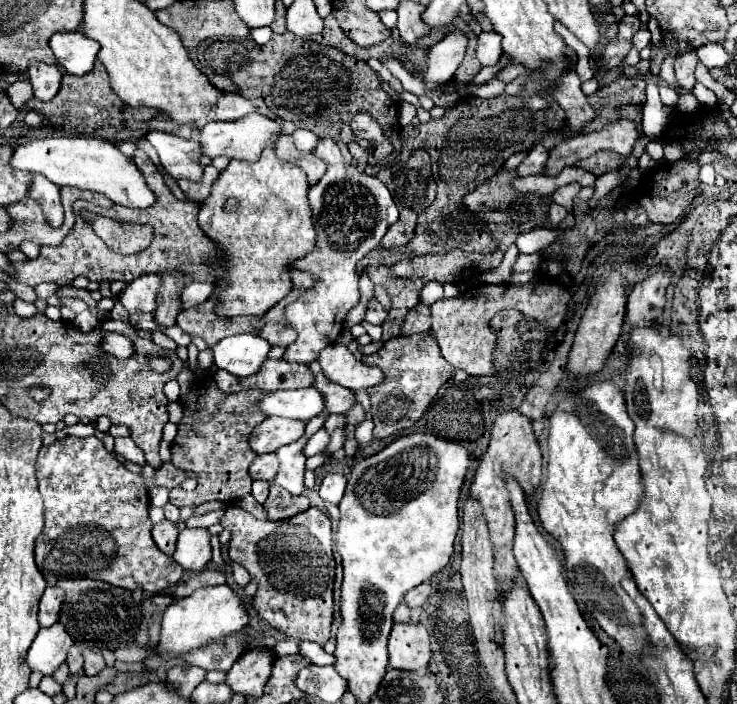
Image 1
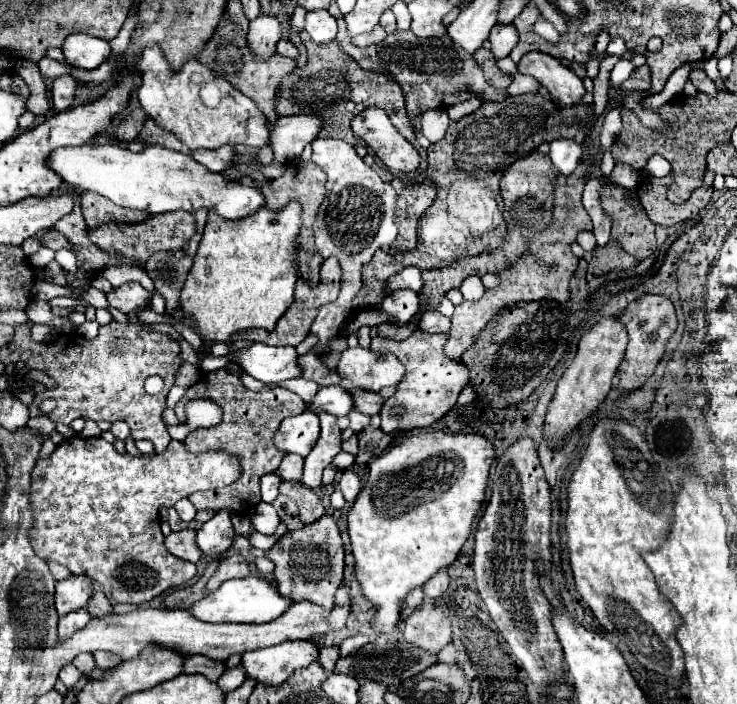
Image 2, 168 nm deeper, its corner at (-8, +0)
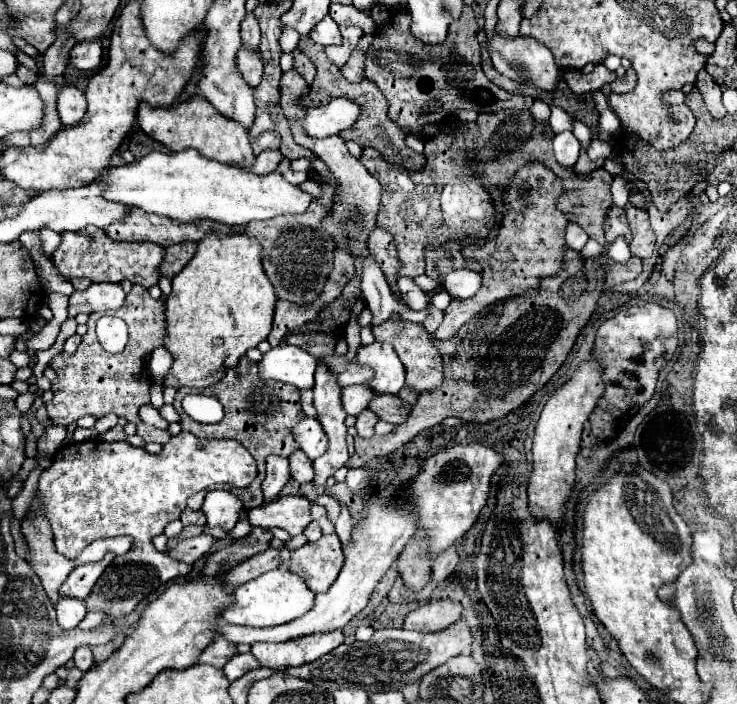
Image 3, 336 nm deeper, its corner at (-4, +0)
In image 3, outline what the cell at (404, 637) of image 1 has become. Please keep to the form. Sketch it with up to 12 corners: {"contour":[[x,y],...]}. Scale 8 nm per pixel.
{"contour":[[452,600],[428,602],[406,616],[404,628],[444,630],[462,616]]}

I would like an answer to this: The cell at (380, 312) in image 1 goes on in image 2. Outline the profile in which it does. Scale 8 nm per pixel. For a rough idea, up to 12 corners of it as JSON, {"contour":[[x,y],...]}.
{"contour":[[398,290],[382,300],[380,312],[404,326],[418,312],[418,294]]}

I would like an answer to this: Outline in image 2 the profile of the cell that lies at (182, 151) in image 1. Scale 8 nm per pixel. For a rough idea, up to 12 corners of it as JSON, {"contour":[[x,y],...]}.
{"contour":[[232,146],[190,150],[196,162],[210,172],[222,172],[232,160]]}

